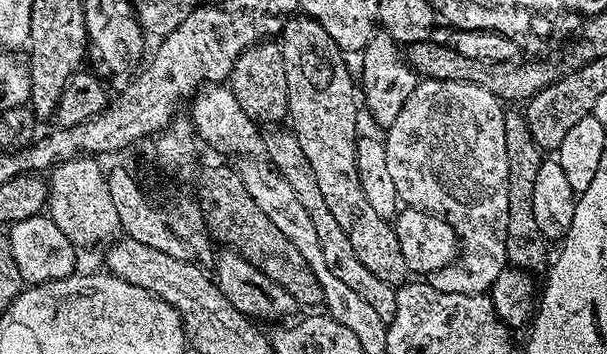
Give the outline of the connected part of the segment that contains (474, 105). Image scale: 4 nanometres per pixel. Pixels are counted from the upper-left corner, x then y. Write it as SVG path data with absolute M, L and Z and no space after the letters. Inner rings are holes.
M419 79L416 90L412 90L408 102L404 102L400 115L396 117L396 122L385 129L384 143L388 154L388 170L392 170L392 178L400 182L400 196L411 208L422 208L426 212L433 212L436 216L441 216L454 227L454 233L458 236L460 251L458 257L452 263L439 272L433 272L428 277L428 282L436 290L447 292L448 294L468 294L477 296L489 293L490 288L496 282L496 278L508 266L506 258L506 231L508 230L508 154L504 150L504 111L503 101L493 96L488 90L484 90L475 84L468 82L452 82L451 80L427 80Z

